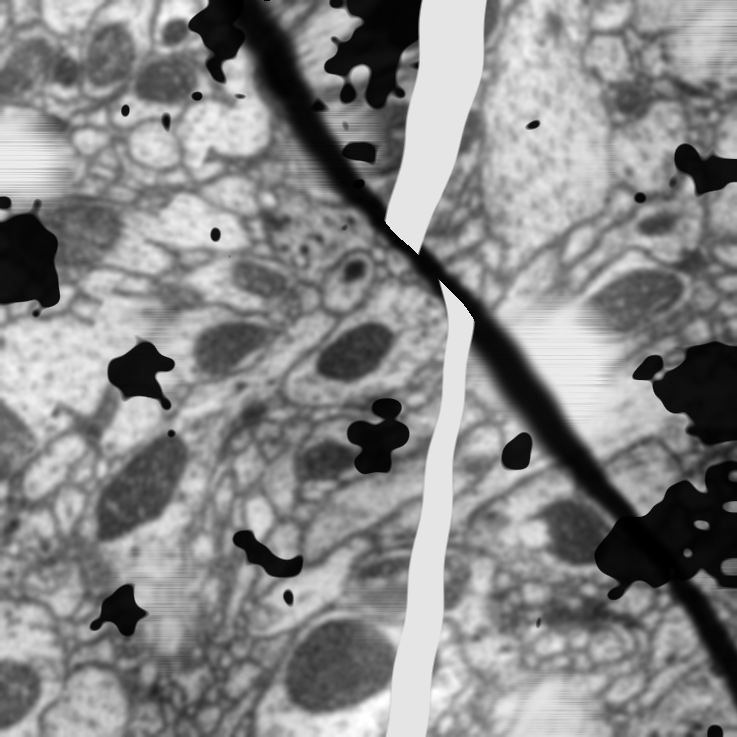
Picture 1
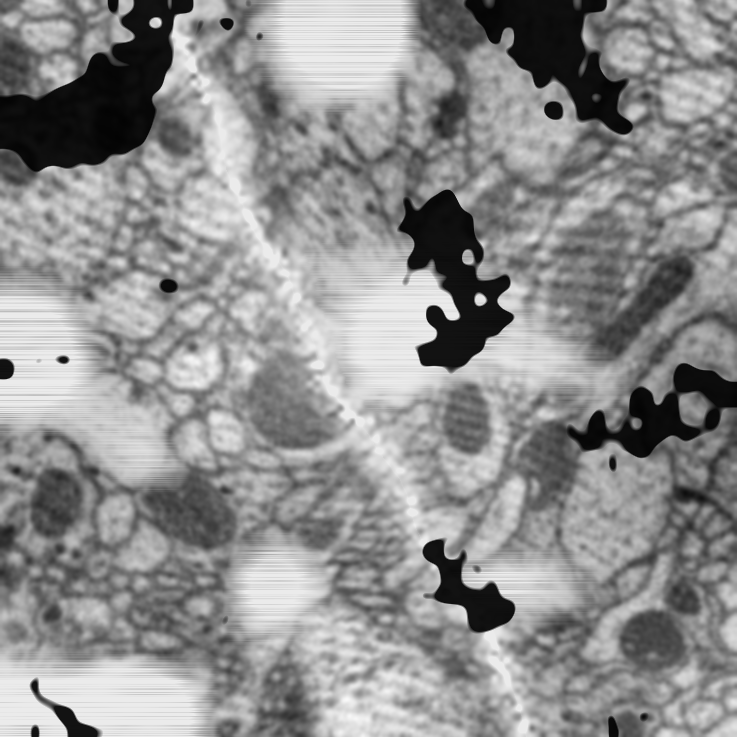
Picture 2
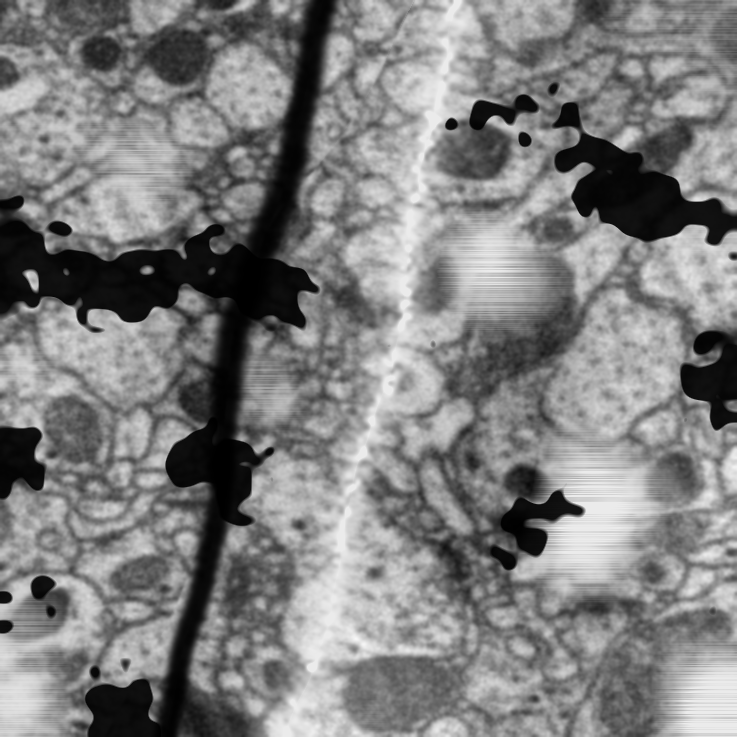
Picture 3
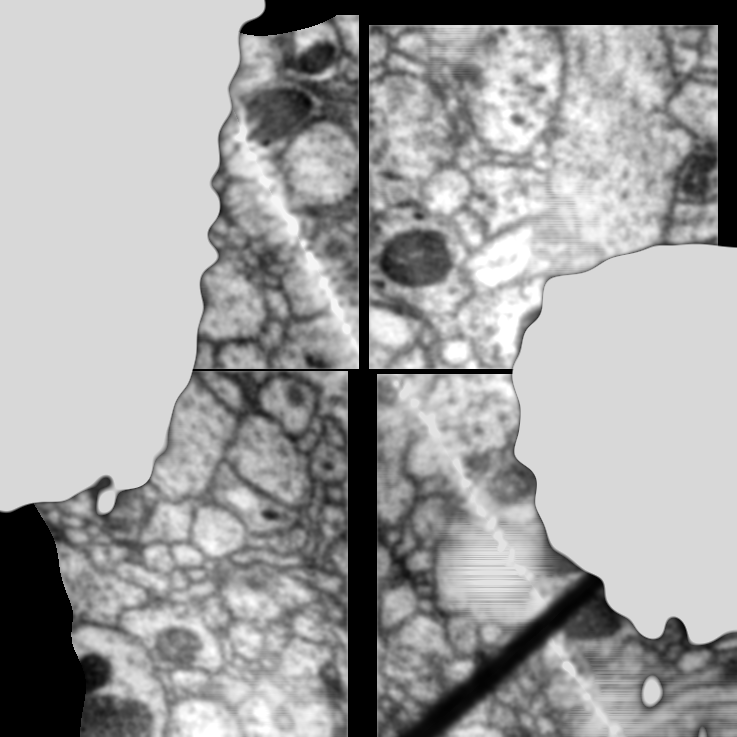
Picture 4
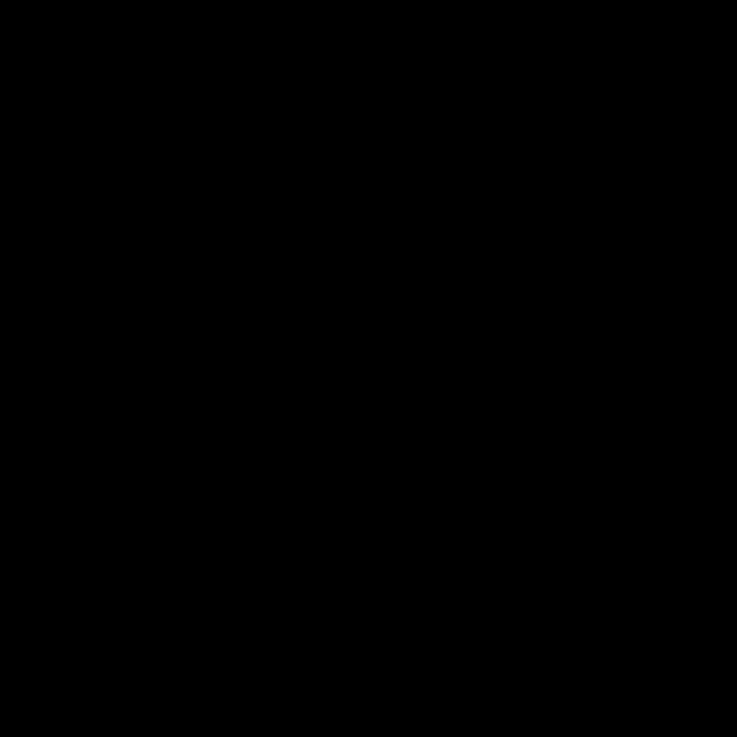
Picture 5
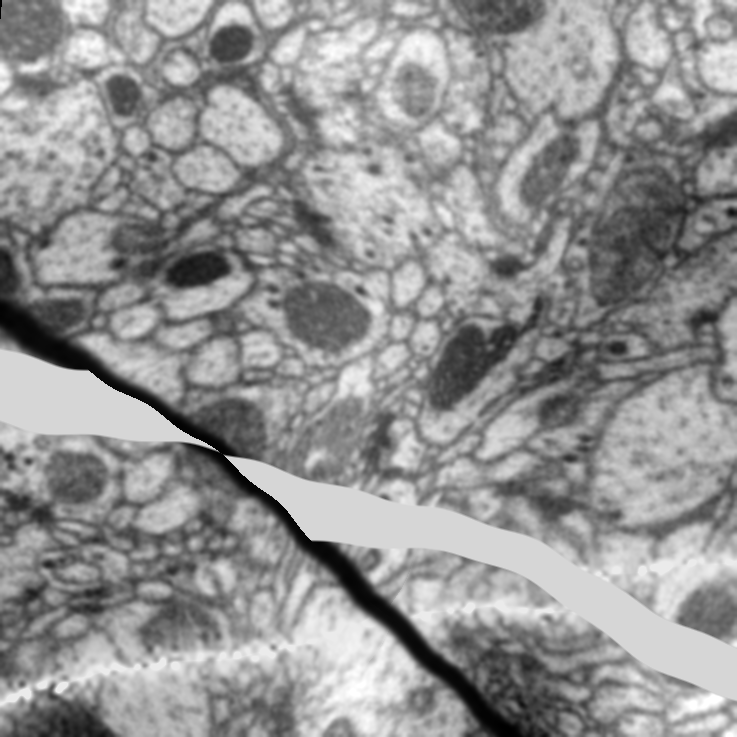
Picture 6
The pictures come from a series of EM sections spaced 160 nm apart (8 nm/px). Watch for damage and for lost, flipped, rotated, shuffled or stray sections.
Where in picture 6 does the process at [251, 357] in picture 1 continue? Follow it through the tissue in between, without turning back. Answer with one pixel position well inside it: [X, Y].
[214, 366]

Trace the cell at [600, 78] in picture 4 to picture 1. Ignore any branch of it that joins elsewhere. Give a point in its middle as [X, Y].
[547, 120]

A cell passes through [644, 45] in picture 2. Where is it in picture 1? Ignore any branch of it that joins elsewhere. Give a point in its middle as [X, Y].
[609, 58]

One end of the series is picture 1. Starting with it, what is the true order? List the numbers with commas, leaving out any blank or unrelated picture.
1, 4, 3, 2, 6

